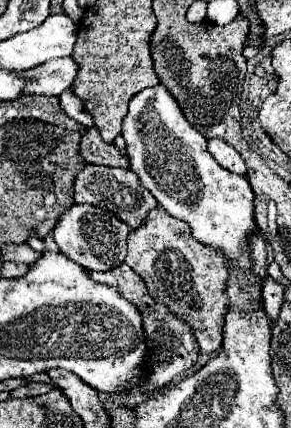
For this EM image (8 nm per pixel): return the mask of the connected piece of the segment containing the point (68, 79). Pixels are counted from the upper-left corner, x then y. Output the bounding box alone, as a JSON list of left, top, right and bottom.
[19,57,77,95]

